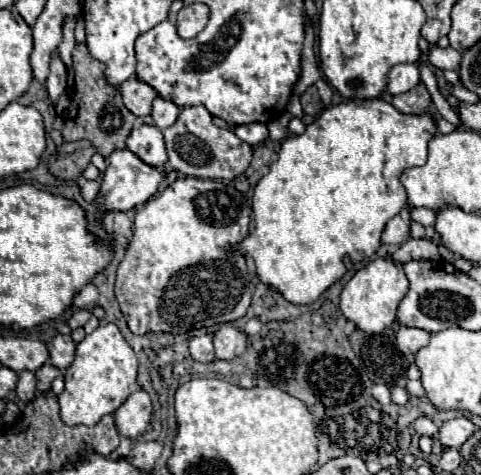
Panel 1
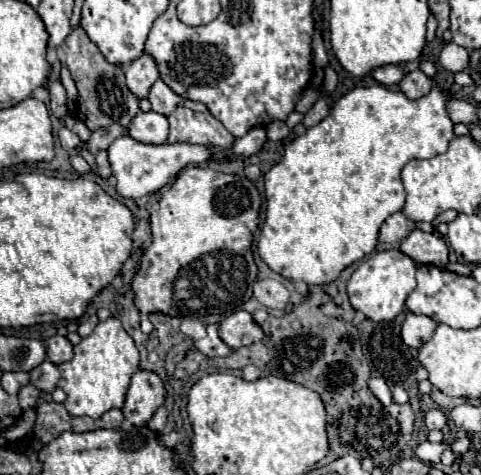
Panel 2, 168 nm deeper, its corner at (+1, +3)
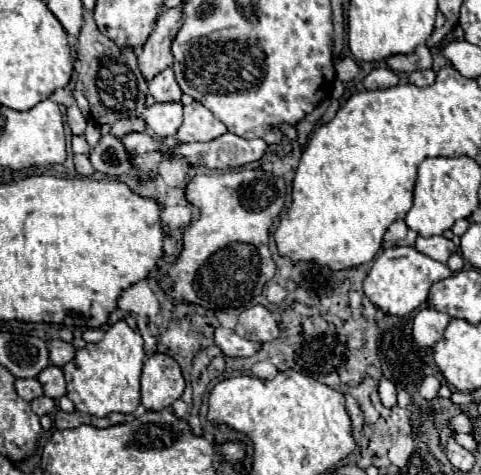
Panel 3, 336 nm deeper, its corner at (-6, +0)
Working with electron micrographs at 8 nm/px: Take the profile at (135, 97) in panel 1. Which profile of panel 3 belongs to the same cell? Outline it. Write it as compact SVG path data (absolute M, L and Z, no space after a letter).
M181 2L179 6L175 6L171 10L165 10L159 16L147 42L137 50L139 68L147 80L151 80L163 68L173 64L171 44L183 24L183 8L185 8L185 2Z

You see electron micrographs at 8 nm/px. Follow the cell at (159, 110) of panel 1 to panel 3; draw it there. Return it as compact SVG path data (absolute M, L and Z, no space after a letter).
M167 66L163 72L159 72L159 76L155 76L153 80L147 82L149 84L149 92L157 102L171 102L171 100L179 100L181 98L181 88L175 80L173 68Z

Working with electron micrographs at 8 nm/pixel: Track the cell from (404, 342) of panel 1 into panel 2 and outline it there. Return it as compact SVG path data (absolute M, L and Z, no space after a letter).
M408 313L404 323L402 323L402 341L404 345L408 347L422 347L434 333L436 329L436 323L426 317L426 315L414 315L414 313Z

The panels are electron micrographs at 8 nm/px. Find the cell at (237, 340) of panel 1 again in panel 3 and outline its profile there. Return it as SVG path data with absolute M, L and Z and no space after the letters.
M253 306L239 314L235 332L253 342L269 342L279 336L279 326L265 306Z

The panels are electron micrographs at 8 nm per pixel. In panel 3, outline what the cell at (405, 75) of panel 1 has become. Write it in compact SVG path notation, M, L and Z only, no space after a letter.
M379 66L379 68L373 68L365 78L363 78L363 86L365 90L385 90L385 88L391 88L391 86L397 86L399 84L399 78L393 70L385 68L385 66Z

